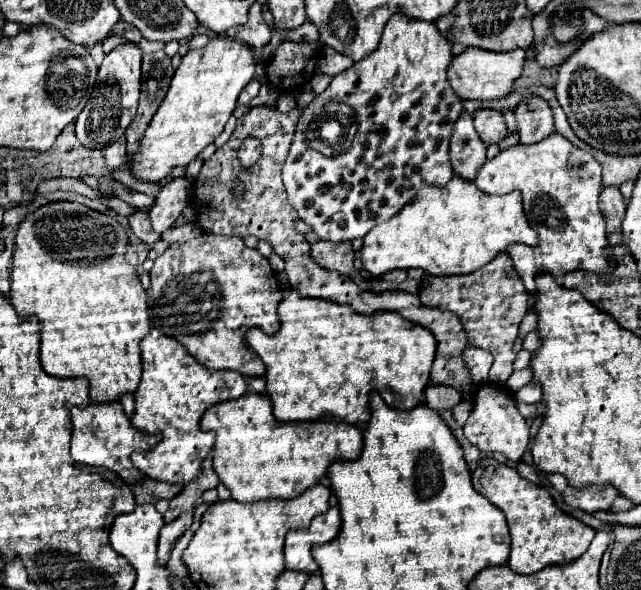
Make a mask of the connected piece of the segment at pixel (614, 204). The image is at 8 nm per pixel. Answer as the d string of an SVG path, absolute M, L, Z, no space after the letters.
M605 186L599 194L599 208L605 218L621 218L625 210L625 198L617 186Z

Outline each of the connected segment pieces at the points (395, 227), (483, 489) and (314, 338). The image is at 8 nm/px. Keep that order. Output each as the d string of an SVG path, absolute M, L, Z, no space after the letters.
M453 176L445 186L425 186L419 188L417 196L407 202L393 218L383 224L377 224L365 238L359 250L359 260L371 276L381 276L395 268L423 268L433 276L447 274L469 274L491 262L499 252L505 252L509 244L537 244L537 232L529 226L519 192L495 196L481 192L473 180L465 180L461 176Z
M481 458L477 468L471 472L473 486L479 494L489 498L497 508L503 510L511 532L511 554L507 566L519 574L533 574L551 564L567 564L589 548L595 530L577 518L565 514L551 494L533 482L519 476L515 468L499 464L495 458Z
M293 290L279 302L279 320L281 328L273 336L267 336L259 328L251 328L245 334L247 344L265 364L265 392L273 402L273 416L277 420L345 420L349 424L365 424L371 418L371 390L377 390L397 410L411 410L421 402L437 346L427 328L407 322L395 312L357 314L351 306L305 298Z

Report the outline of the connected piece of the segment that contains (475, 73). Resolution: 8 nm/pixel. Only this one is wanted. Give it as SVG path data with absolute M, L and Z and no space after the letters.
M465 48L461 54L453 56L449 68L447 68L447 80L453 88L453 92L463 100L493 100L503 98L507 92L511 92L513 80L521 76L523 62L525 62L525 50L513 50L513 52L489 52L481 48Z

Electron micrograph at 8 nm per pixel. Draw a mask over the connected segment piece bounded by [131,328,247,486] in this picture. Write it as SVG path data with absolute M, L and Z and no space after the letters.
M153 328L141 340L143 376L135 390L135 426L147 434L161 434L161 442L147 452L133 452L131 462L147 478L185 486L193 482L203 460L213 450L215 434L201 432L199 420L207 406L239 398L247 392L247 382L235 370L207 370L175 338Z

